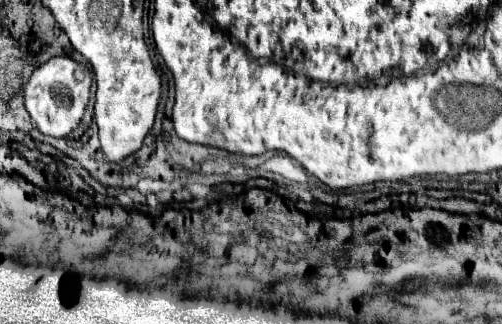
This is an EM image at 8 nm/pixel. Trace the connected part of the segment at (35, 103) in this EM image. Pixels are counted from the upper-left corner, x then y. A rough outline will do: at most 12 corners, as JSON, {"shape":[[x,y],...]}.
{"shape":[[71,56],[39,66],[25,106],[39,132],[71,134],[85,114],[89,68]]}

